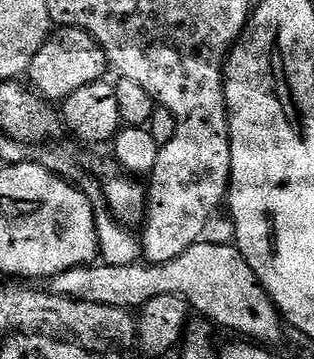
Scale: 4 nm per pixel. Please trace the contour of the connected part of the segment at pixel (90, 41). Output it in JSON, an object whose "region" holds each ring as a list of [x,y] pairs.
{"region":[[[59,27],[47,38],[39,52],[33,57],[26,78],[35,93],[47,101],[63,102],[72,92],[88,84],[101,81],[108,70],[106,54],[102,46],[82,29]]]}

